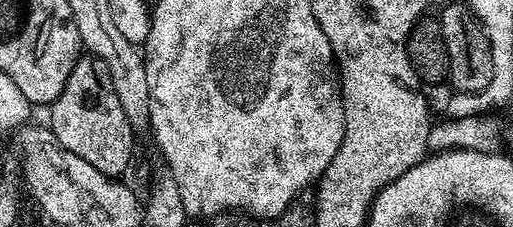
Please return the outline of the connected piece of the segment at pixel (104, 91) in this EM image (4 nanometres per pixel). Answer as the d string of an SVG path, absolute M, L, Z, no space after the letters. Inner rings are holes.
M85 53L70 71L62 93L47 107L47 126L55 133L59 143L88 164L110 177L121 177L133 159L135 132L123 113L123 105L111 85L111 73L101 59Z

